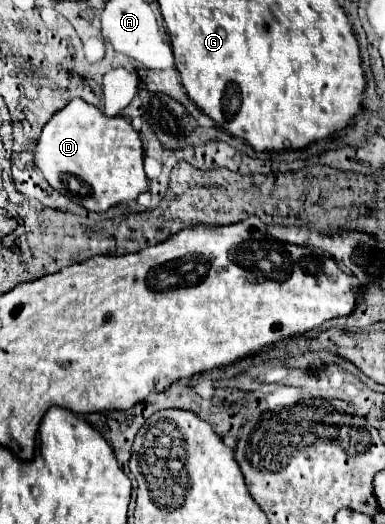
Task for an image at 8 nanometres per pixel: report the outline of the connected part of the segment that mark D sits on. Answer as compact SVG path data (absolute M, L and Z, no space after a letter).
M73 99L43 127L37 143L37 167L57 191L89 211L107 211L117 203L129 203L147 191L143 171L143 145L139 133L123 117L107 117L83 99Z

